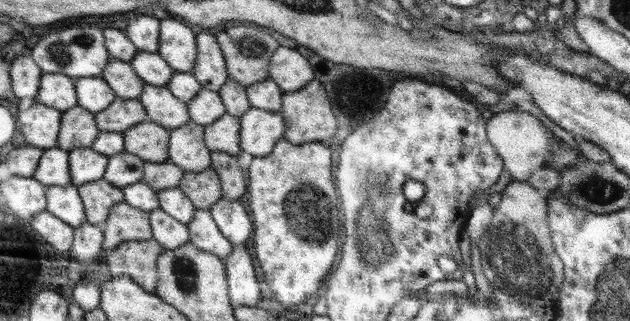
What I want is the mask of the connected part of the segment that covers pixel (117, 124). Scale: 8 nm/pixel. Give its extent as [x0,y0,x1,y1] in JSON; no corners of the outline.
[96,99,146,132]

